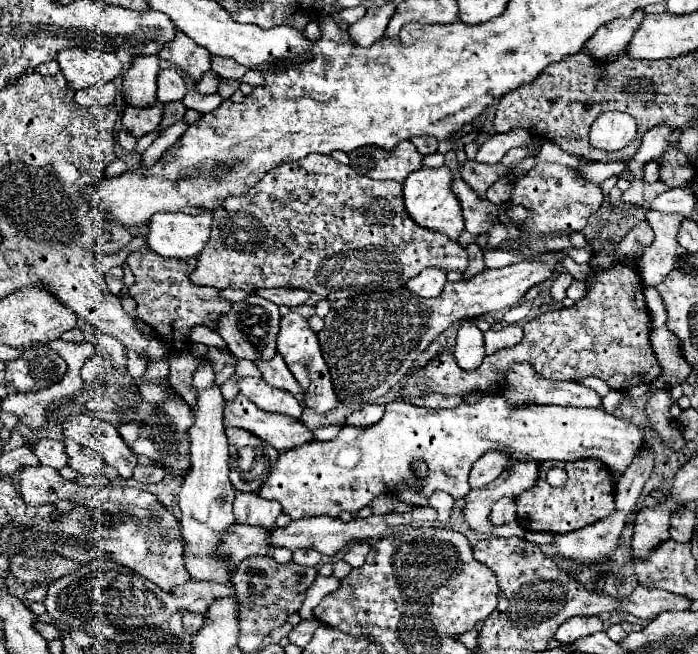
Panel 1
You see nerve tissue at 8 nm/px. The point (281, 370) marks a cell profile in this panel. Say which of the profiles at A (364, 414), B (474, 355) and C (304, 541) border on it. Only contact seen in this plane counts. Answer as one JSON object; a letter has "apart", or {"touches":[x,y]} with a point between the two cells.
{"A":"apart","B":"apart","C":"apart"}

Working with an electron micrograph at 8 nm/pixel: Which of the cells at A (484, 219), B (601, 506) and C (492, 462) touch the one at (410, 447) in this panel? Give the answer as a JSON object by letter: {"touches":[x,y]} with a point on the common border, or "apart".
{"A":"apart","B":{"touches":[577,460]},"C":{"touches":[482,455]}}

